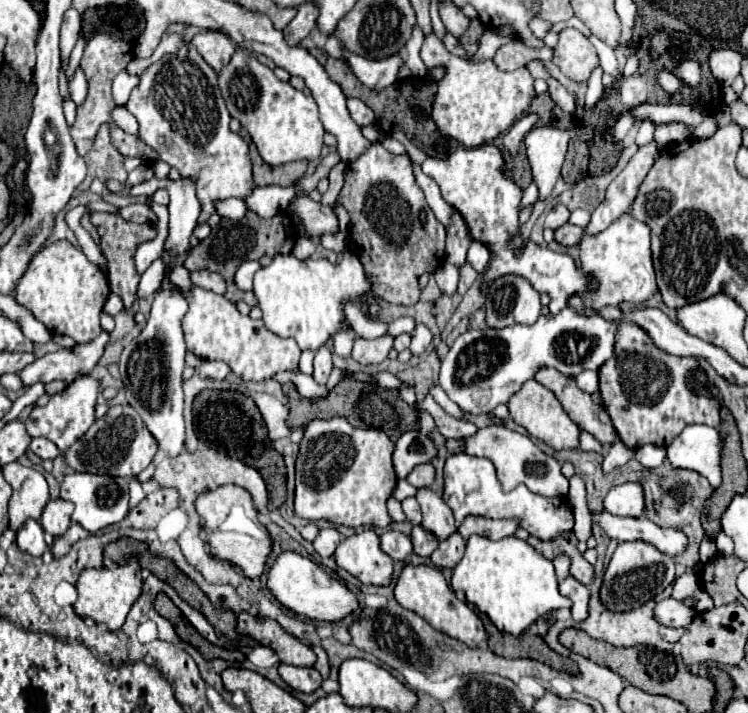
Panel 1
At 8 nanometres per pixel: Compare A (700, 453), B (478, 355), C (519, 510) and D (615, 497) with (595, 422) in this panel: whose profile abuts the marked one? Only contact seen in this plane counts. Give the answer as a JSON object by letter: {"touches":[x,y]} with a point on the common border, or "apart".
{"A":"apart","B":{"touches":[555,370]},"C":"apart","D":"apart"}

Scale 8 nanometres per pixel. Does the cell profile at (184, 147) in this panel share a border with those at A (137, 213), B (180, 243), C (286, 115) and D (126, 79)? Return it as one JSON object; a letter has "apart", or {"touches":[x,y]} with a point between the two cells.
{"A":"apart","B":{"touches":[196,195]},"C":{"touches":[226,106]},"D":{"touches":[133,89]}}

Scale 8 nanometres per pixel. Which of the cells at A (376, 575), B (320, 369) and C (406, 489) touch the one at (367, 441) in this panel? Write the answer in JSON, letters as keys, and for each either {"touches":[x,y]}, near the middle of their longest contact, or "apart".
{"A":{"touches":[367,526]},"B":"apart","C":{"touches":[394,487]}}

